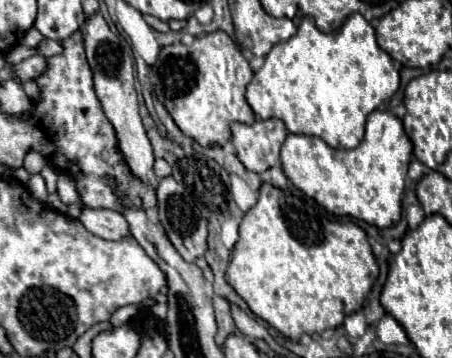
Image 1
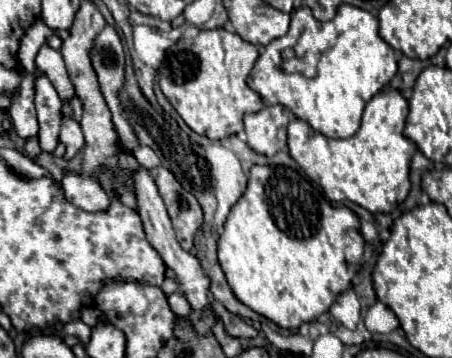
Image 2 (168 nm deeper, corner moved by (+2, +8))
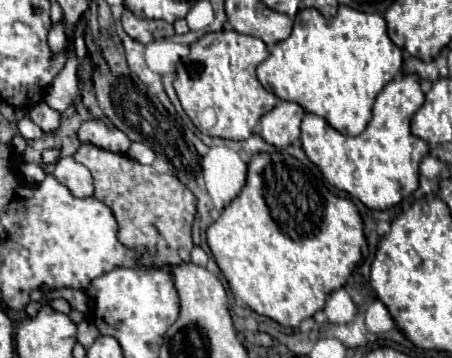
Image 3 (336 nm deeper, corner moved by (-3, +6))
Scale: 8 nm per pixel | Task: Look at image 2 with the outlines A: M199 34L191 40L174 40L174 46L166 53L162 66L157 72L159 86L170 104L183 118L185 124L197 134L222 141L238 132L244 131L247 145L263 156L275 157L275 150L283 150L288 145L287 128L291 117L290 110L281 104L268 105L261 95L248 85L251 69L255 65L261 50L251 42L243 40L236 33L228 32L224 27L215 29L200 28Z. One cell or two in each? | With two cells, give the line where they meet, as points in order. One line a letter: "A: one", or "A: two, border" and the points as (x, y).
A: two, border (265, 104), (257, 111), (249, 112), (243, 118), (244, 130)

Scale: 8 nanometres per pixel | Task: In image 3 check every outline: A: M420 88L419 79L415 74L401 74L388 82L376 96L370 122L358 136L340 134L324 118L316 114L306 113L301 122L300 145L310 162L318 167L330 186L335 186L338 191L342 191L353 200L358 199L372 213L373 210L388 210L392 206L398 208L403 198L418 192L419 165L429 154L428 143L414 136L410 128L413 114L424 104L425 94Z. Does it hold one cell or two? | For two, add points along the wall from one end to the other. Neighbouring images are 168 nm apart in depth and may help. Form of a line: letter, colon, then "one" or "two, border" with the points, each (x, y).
A: one

